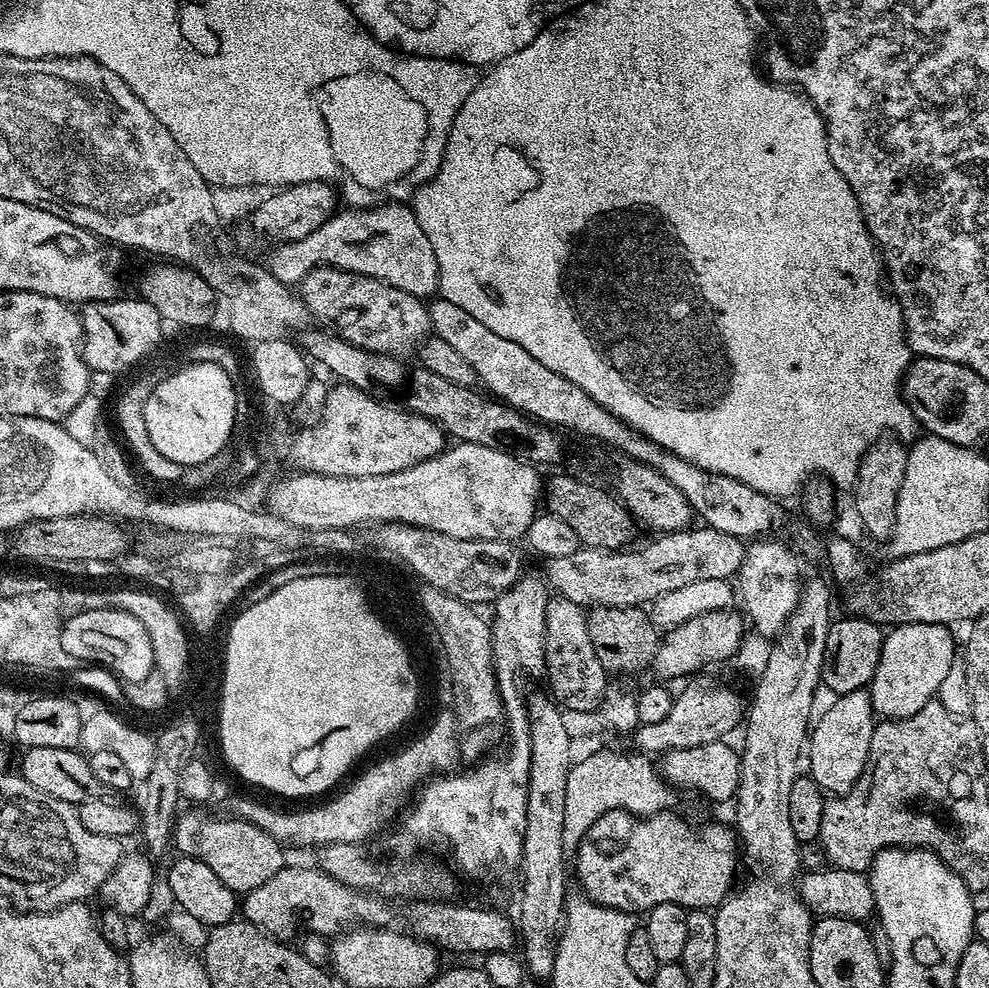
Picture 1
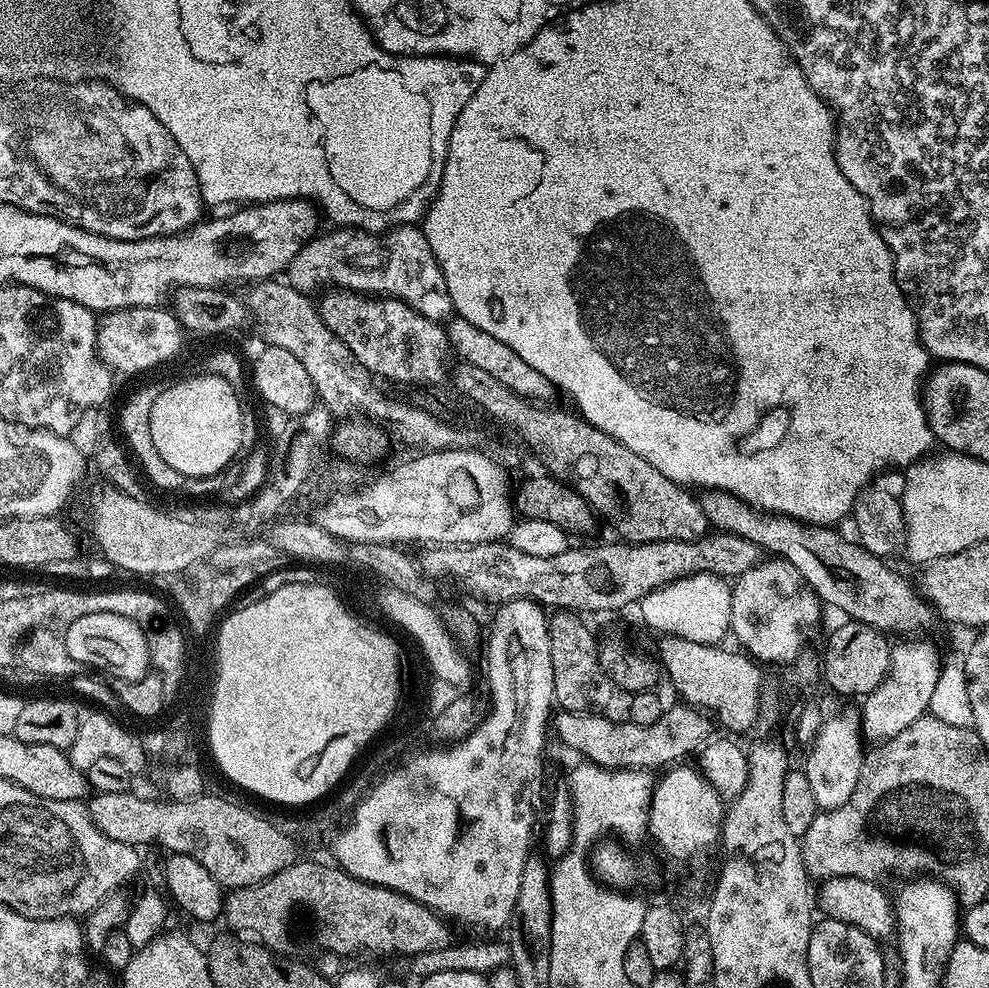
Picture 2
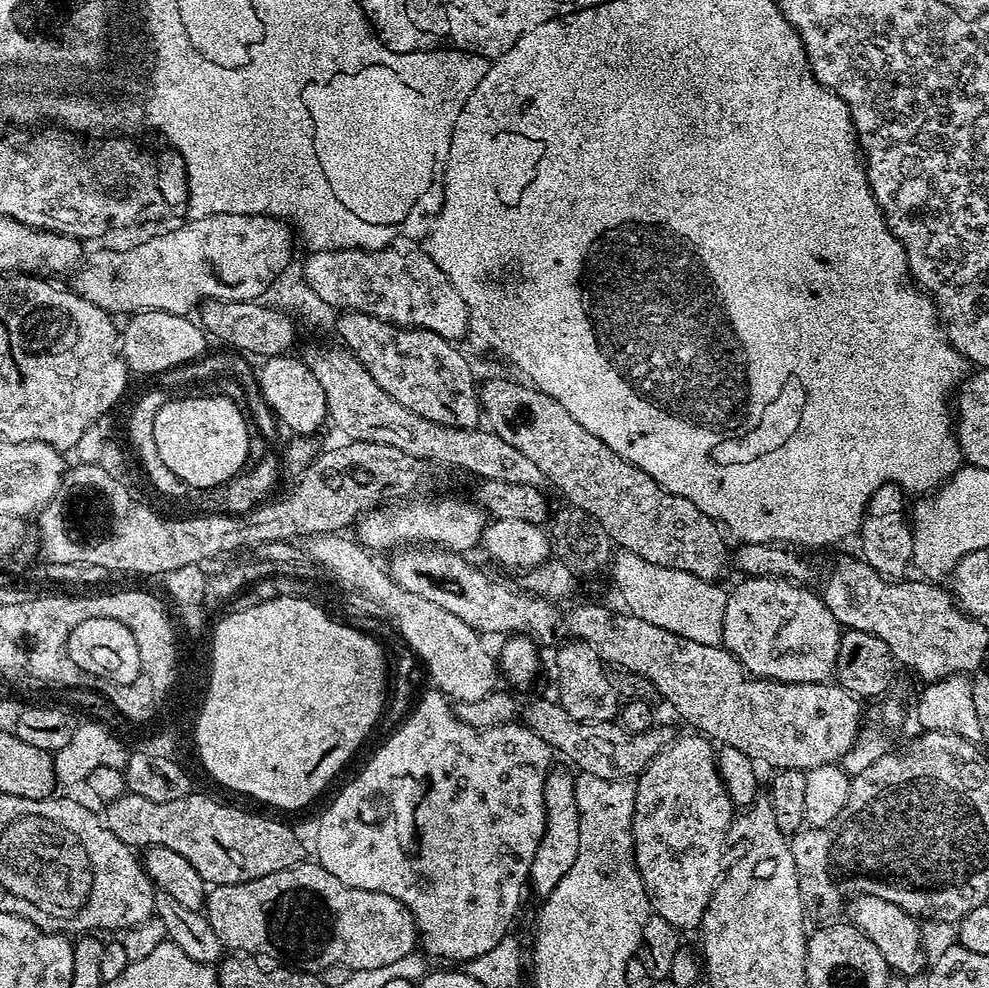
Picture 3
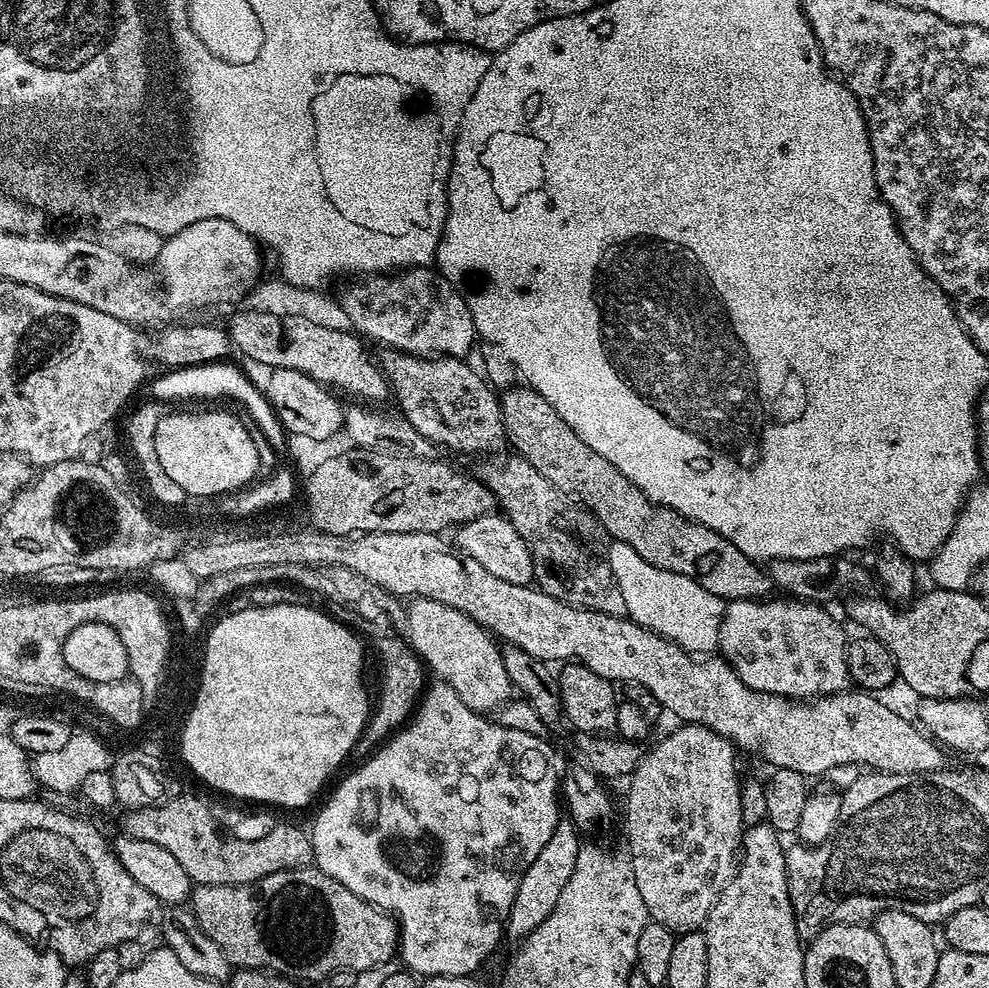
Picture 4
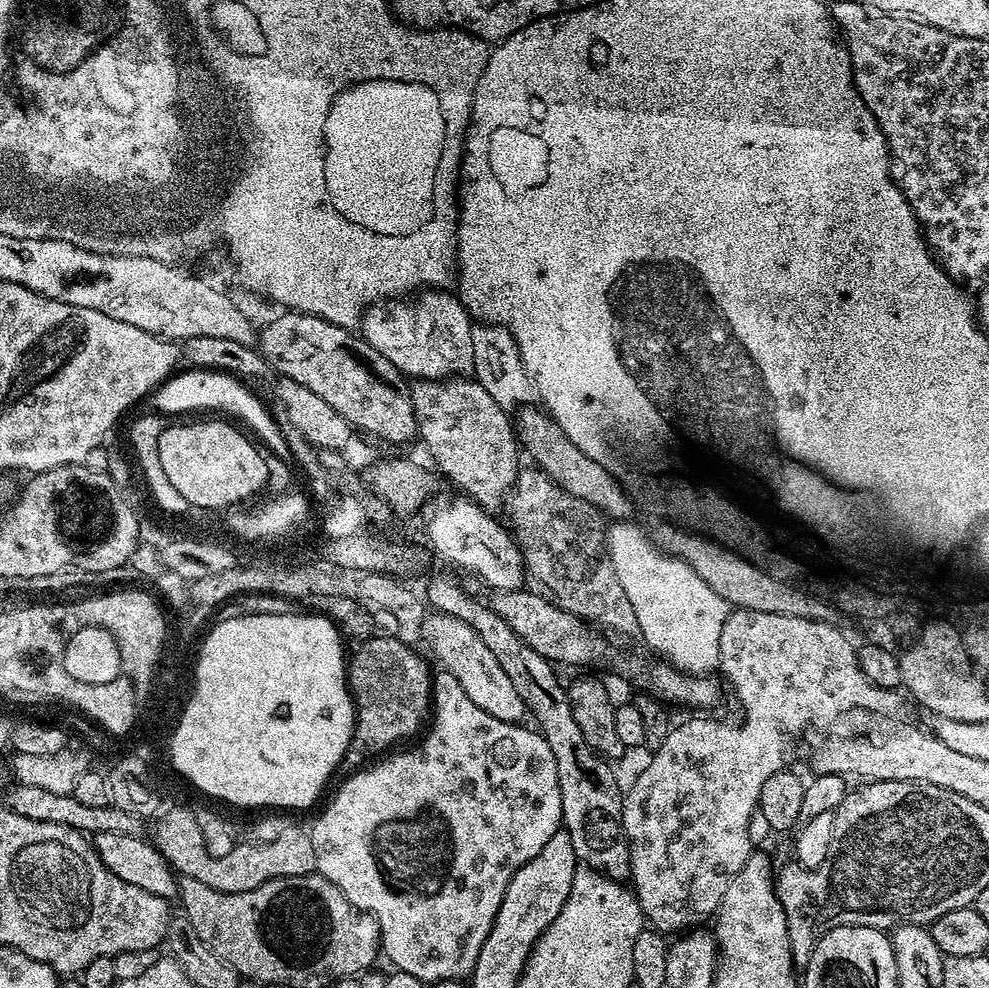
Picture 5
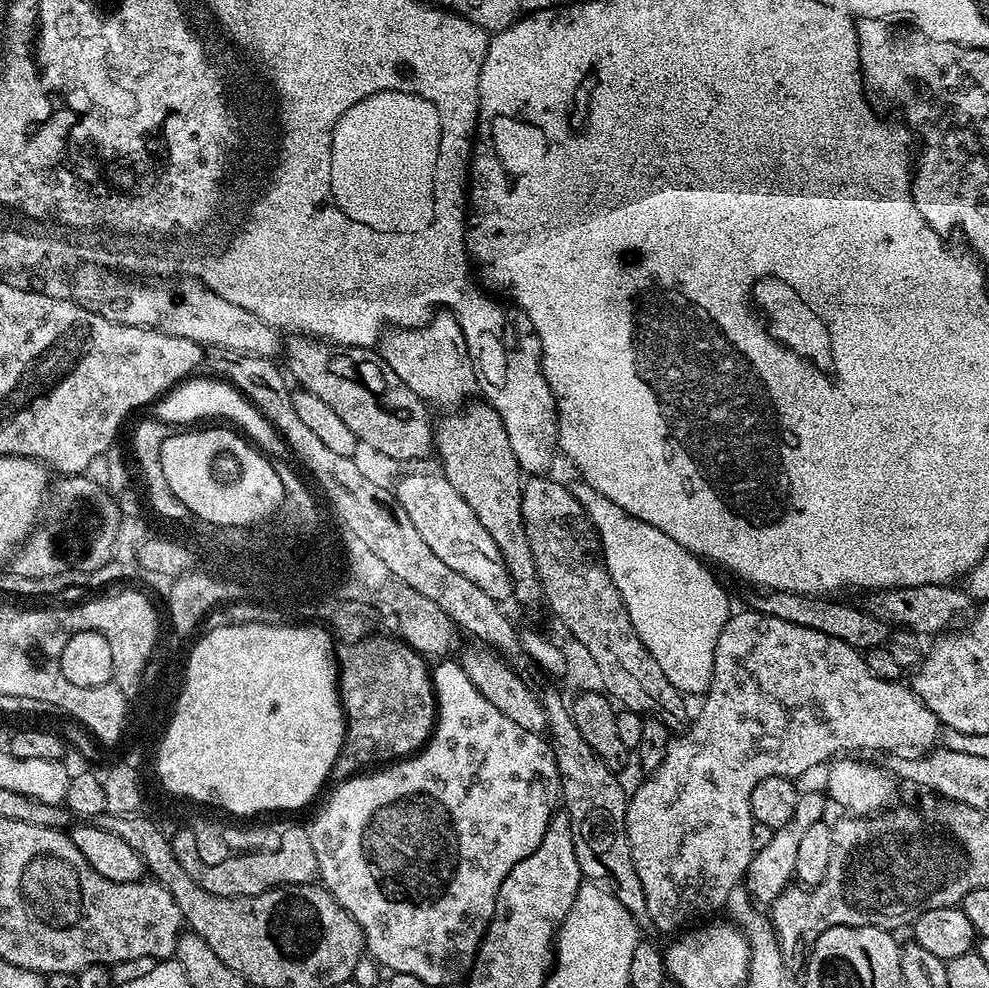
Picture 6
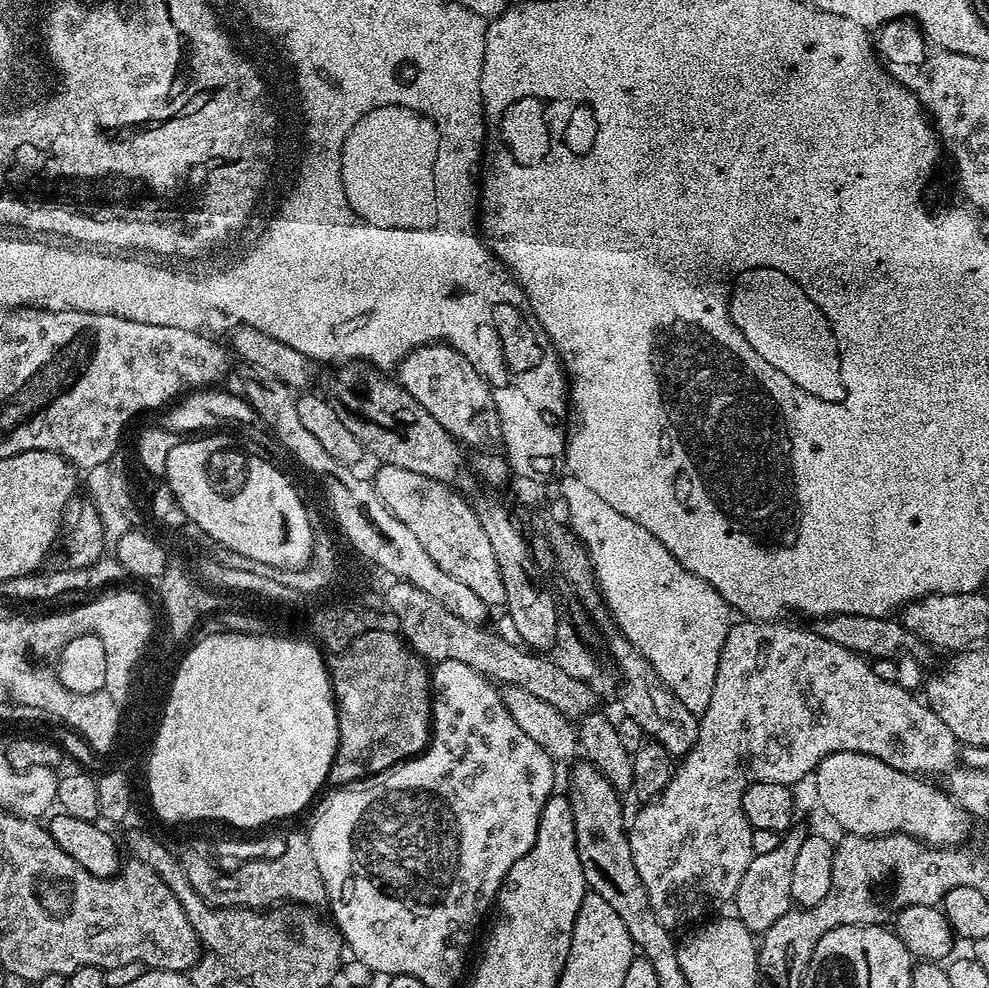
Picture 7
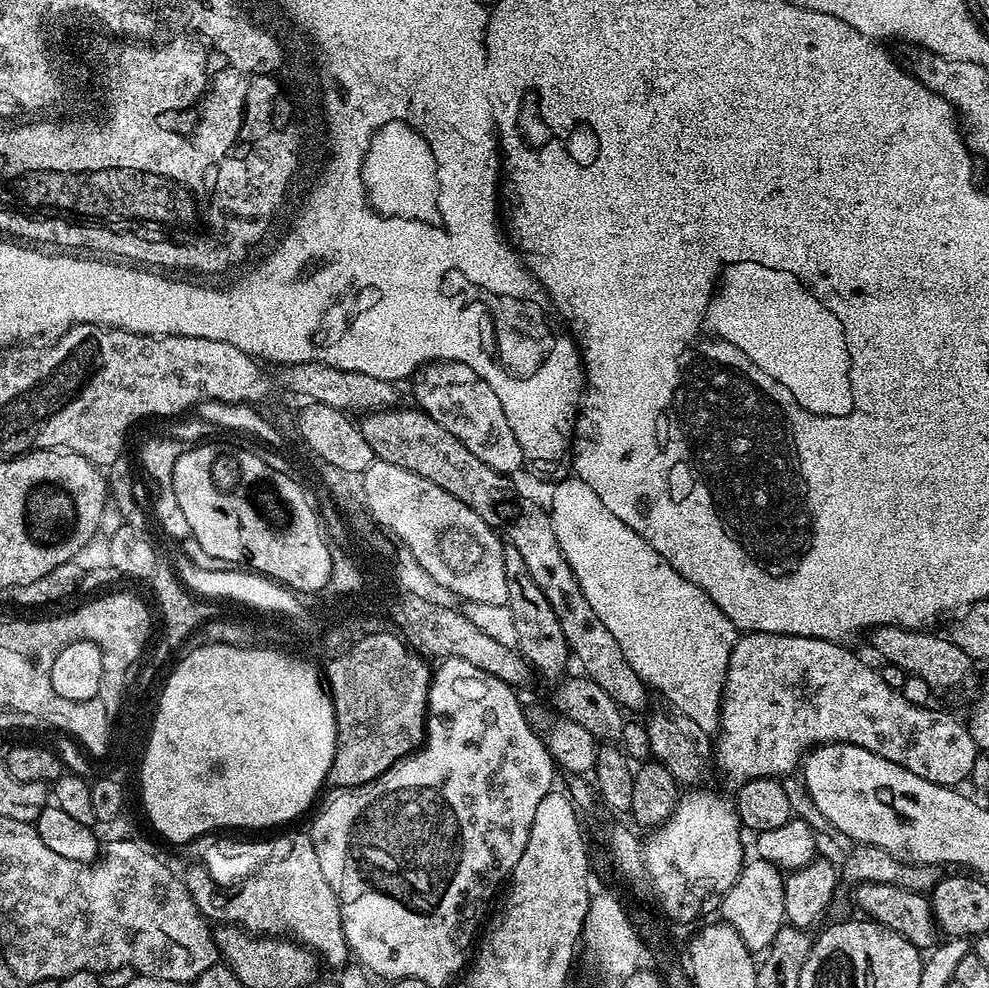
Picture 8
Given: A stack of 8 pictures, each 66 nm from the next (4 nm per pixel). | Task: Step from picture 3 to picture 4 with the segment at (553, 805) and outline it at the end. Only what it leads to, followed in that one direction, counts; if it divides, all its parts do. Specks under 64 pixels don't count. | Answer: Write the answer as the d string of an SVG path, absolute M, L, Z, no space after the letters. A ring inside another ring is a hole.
M561 819L554 834L550 834L550 842L542 846L538 858L534 858L526 874L522 874L518 894L514 894L514 906L510 906L510 914L506 921L506 932L509 937L529 936L546 919L550 910L554 910L554 906L558 904L558 894L562 894L562 886L566 886L566 882L570 882L570 874L574 874L574 862L581 847L582 836L576 825L571 819Z

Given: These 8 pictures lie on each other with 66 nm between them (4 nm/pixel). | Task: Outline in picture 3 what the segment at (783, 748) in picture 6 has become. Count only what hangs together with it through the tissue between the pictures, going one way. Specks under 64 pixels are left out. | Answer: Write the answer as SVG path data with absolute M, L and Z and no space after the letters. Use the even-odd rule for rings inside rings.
M750 576L741 579L741 581L741 584L736 589L731 589L728 592L726 610L722 618L723 647L727 648L732 655L738 657L740 664L743 665L750 676L755 676L762 680L777 680L787 684L823 684L831 681L836 671L836 659L838 658L838 646L840 645L842 629L839 622L834 618L834 614L830 614L830 610L824 605L823 599L817 593L815 596L811 592L813 590L811 587L803 584L794 584L791 580L783 580L777 576ZM703 734L677 735L671 744L640 773L635 781L632 840L636 843L636 868L648 892L655 915L666 918L677 930L699 929L700 920L714 898L714 890L726 871L724 851L730 845L734 805L717 768L717 749Z

